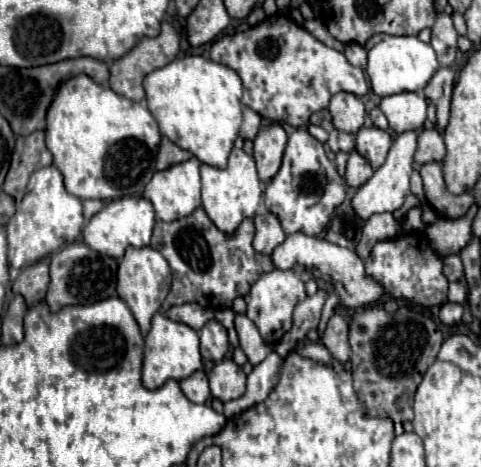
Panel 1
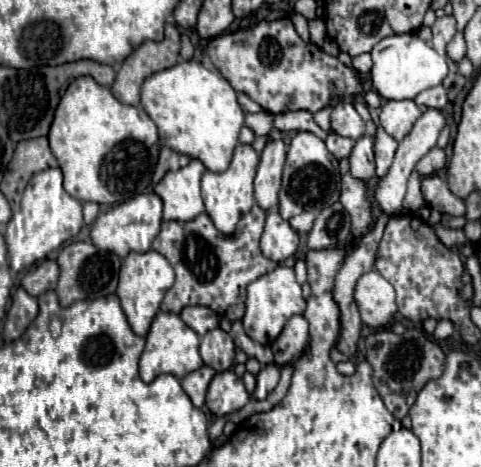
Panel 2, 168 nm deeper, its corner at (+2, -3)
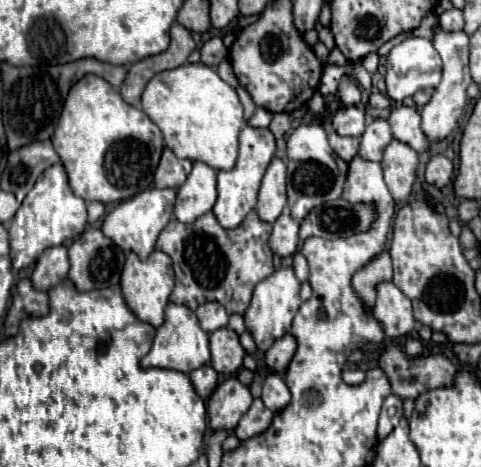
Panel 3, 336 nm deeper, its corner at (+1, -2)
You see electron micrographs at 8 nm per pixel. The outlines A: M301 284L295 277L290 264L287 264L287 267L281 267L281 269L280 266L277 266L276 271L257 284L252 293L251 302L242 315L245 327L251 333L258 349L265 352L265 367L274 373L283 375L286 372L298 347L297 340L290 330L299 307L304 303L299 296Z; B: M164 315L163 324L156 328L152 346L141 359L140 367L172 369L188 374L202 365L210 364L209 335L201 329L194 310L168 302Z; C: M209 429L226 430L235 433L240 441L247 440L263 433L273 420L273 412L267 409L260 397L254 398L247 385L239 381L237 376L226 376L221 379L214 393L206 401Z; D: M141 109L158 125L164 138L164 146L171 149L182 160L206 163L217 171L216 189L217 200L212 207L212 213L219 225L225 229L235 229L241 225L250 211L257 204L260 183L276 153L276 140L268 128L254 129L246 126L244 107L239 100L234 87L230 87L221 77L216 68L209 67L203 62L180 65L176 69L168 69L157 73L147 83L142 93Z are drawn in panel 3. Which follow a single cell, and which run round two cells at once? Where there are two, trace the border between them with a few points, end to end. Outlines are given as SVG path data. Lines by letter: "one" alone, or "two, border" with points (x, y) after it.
A: two, border (289, 332), (285, 332), (265, 352)
B: one
C: two, border (254, 398), (242, 415), (233, 431)
D: two, border (245, 126), (238, 132), (237, 155), (234, 164), (230, 169), (221, 169), (218, 172)

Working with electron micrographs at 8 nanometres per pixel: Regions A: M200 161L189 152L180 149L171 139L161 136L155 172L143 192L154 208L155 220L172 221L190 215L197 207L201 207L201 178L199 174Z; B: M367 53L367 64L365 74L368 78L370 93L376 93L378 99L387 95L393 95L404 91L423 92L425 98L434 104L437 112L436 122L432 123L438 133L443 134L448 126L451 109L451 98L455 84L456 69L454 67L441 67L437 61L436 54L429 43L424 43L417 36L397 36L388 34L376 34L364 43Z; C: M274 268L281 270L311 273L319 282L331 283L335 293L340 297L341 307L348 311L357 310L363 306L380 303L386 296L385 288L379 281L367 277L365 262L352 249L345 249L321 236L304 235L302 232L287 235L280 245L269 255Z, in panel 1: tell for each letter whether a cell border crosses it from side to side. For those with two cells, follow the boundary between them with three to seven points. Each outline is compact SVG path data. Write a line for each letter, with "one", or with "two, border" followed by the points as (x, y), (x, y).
A: two, border (190, 157), (163, 169), (155, 170)
B: two, border (440, 66), (429, 78), (423, 87), (423, 91)
C: one

